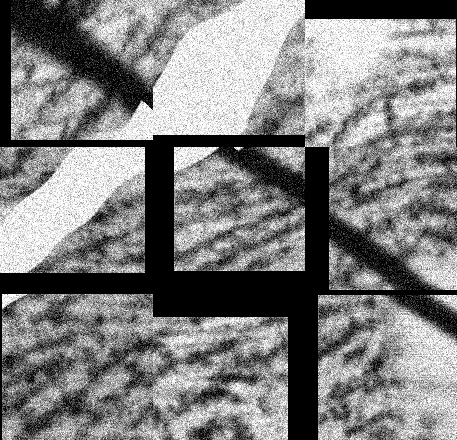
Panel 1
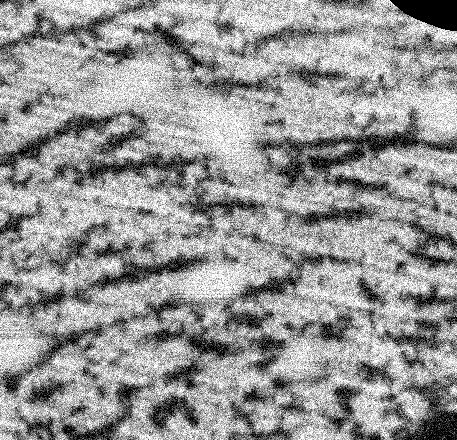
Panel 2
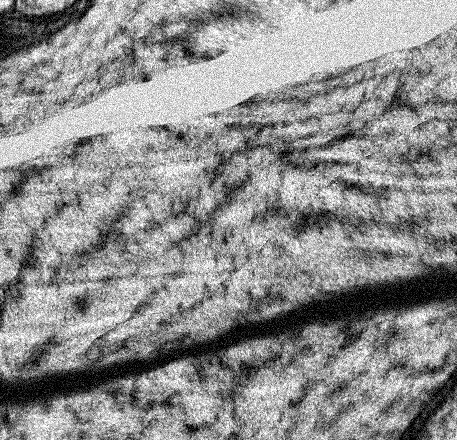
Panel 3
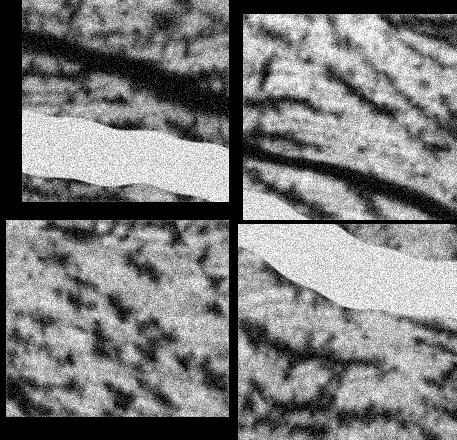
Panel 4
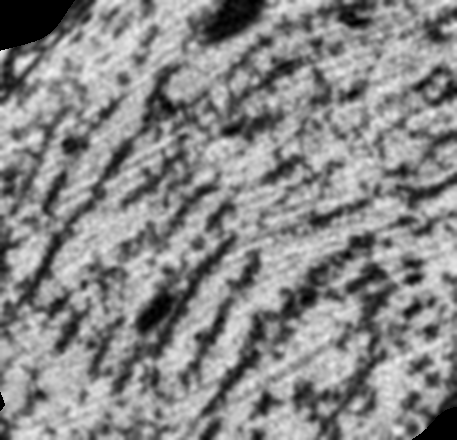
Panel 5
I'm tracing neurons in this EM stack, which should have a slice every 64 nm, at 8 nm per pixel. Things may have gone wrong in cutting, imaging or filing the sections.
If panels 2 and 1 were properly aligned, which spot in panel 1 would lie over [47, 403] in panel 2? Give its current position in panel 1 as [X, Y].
[108, 422]

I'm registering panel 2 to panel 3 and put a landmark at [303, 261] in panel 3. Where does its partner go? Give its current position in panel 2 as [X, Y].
[326, 234]

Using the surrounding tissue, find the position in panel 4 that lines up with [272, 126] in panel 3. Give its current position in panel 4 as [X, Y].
[211, 78]

